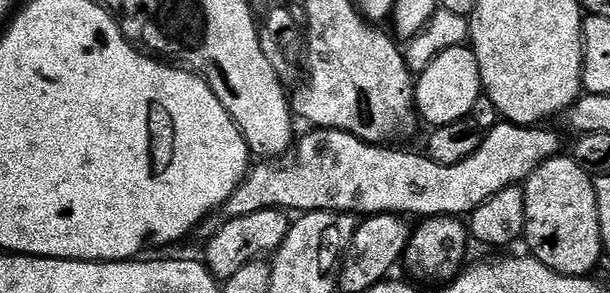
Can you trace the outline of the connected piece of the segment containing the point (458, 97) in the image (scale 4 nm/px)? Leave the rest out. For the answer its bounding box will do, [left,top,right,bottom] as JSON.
[414,45,483,127]

